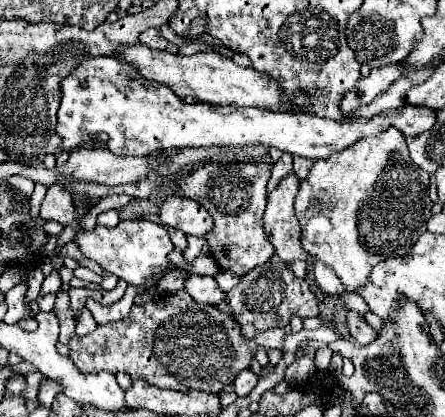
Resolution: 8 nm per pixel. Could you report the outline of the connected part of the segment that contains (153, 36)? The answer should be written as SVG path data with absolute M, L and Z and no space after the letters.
M146 29L140 35L140 43L148 45L148 47L154 47L154 49L166 49L166 45L168 45L168 41L156 29Z

